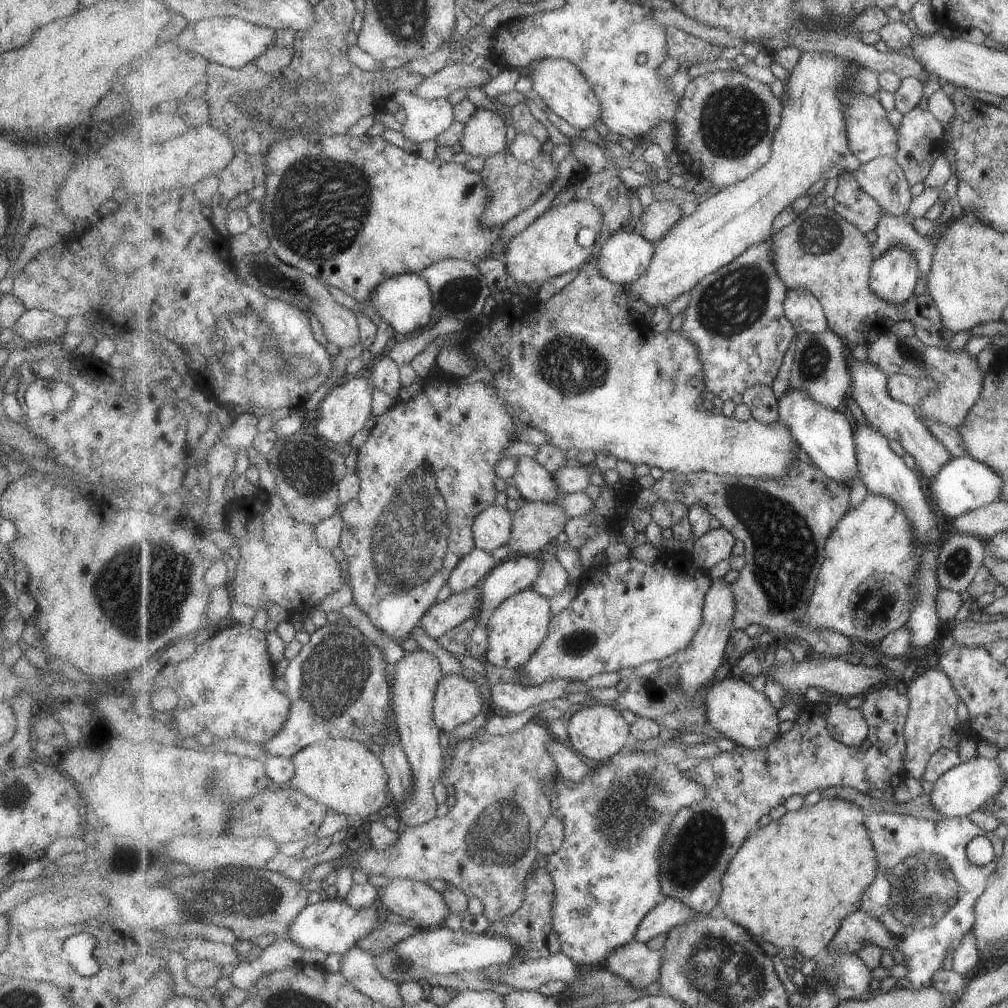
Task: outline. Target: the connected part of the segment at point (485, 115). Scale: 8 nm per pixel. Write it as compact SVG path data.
M480 103L467 122L465 134L460 140L463 152L471 156L481 156L486 160L504 151L510 146L507 126L501 114Z

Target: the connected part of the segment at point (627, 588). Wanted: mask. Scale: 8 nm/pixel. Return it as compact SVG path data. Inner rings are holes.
M677 550L675 552L664 552L660 557L651 565L645 565L635 558L627 557L621 562L608 563L603 562L596 567L591 567L589 570L585 570L581 576L580 583L578 584L577 595L568 604L568 607L564 608L558 615L555 615L550 622L549 634L541 648L531 657L531 660L524 665L521 669L527 674L525 680L521 681L520 676L514 681L515 683L521 683L522 685L537 686L551 678L555 679L568 679L586 681L598 674L613 673L623 668L639 666L643 662L651 662L651 660L663 660L671 654L679 656L694 640L695 635L702 628L703 617L705 614L706 606L706 594L710 592L710 588L713 585L713 579L709 577L708 569L702 569L701 567L695 567L692 560L693 554L687 550Z

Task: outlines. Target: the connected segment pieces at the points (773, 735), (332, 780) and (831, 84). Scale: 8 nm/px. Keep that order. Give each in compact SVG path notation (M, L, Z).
M725 676L711 685L706 696L706 705L710 726L737 745L748 749L762 749L781 735L778 708L765 693L752 685L750 679Z
M348 738L327 739L326 741L309 745L306 749L298 752L292 760L296 767L294 777L289 782L289 786L293 789L302 790L319 804L328 806L332 812L343 813L346 818L353 818L362 823L366 816L371 816L371 814L385 809L390 774L382 759L377 758L375 753L365 746L365 743Z
M807 51L801 52L797 64L790 73L790 79L785 83L782 124L774 136L771 160L750 177L724 187L720 192L699 204L693 214L679 221L656 244L654 258L647 274L635 281L633 285L629 285L627 292L634 297L643 299L653 307L671 304L677 296L681 296L686 290L691 291L703 277L709 276L733 262L750 246L771 238L774 233L773 220L781 219L783 210L805 195L815 182L819 182L821 178L838 178L844 172L853 172L859 168L861 161L858 159L858 155L851 150L848 141L842 94L865 93L877 96L877 92L882 89L877 73L837 55Z

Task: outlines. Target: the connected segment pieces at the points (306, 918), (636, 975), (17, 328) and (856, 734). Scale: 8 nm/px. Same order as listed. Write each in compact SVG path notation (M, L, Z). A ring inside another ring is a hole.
M324 896L322 900L302 910L302 913L295 918L287 936L291 937L299 946L302 946L305 951L321 950L328 955L333 953L344 955L384 923L388 908L384 904L382 904L382 907L384 909L371 905L367 908L358 909L352 907L345 898L329 899Z
M633 940L616 948L607 958L606 967L626 978L634 987L646 989L660 980L665 951L653 950L647 944Z
M25 309L11 329L28 343L34 340L60 341L64 334L64 320L53 311Z
M821 694L819 702L828 706L827 724L835 740L850 747L858 747L866 741L870 726L860 708L848 709L847 699L833 694Z

